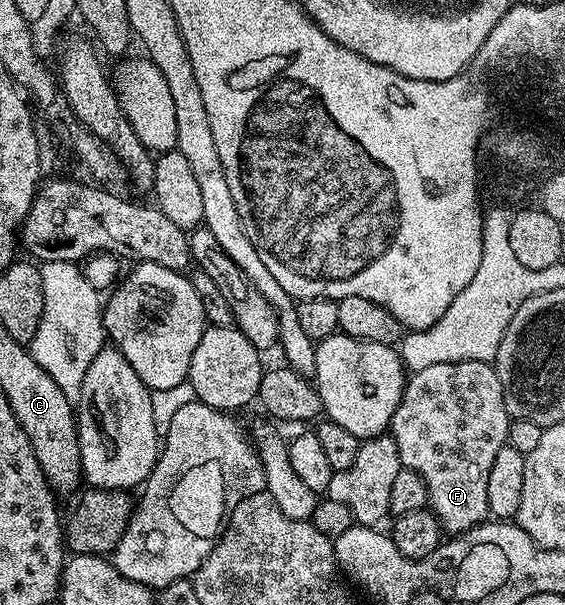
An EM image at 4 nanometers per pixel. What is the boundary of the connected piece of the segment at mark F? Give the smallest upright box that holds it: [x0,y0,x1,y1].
[389,360,511,535]

